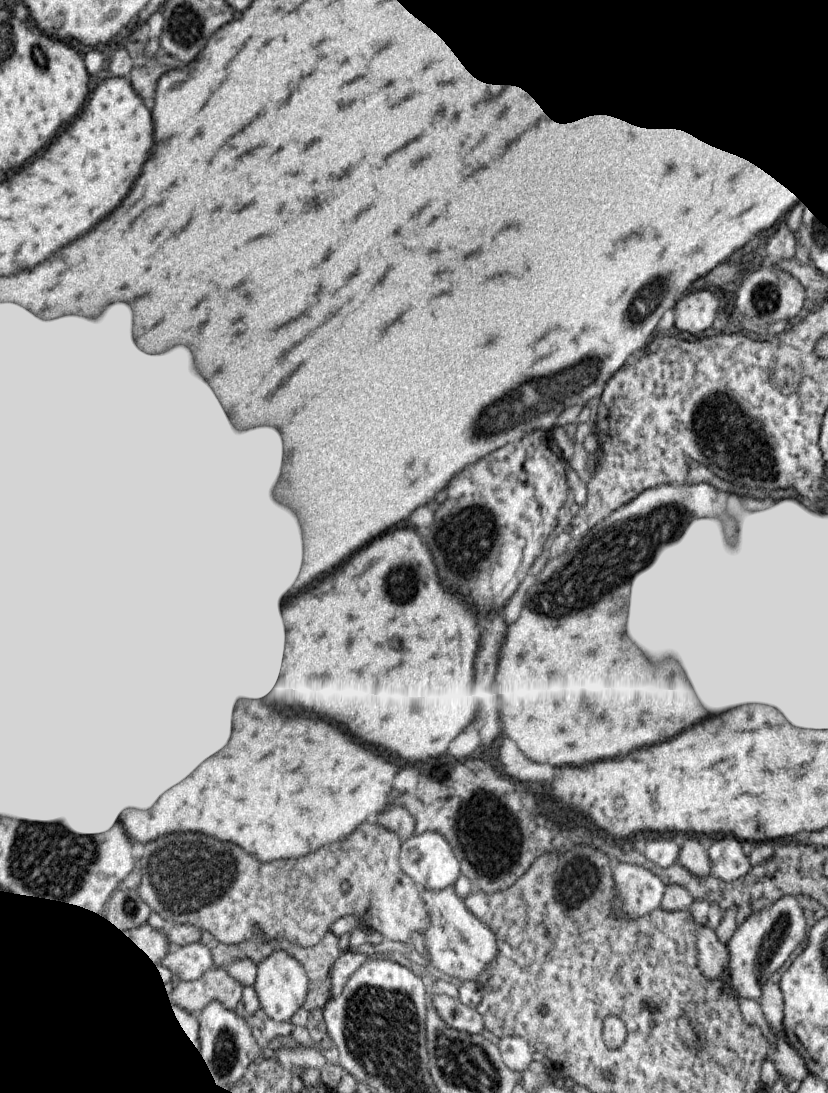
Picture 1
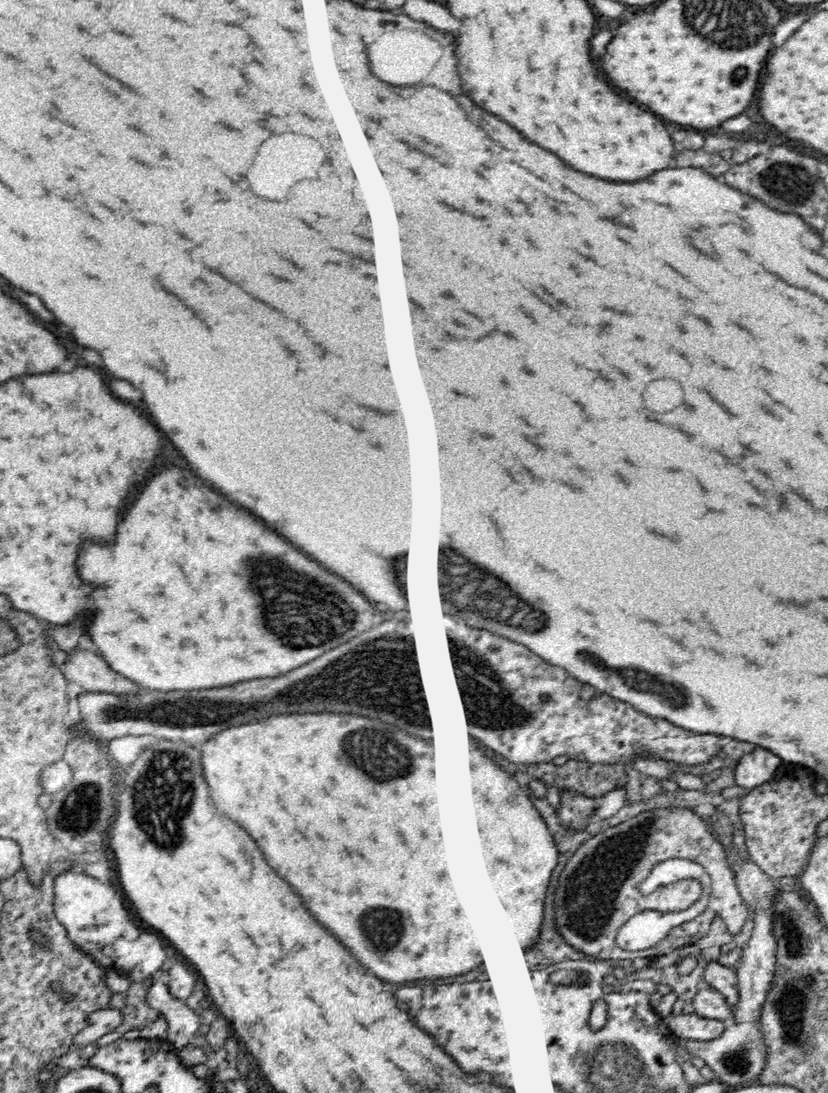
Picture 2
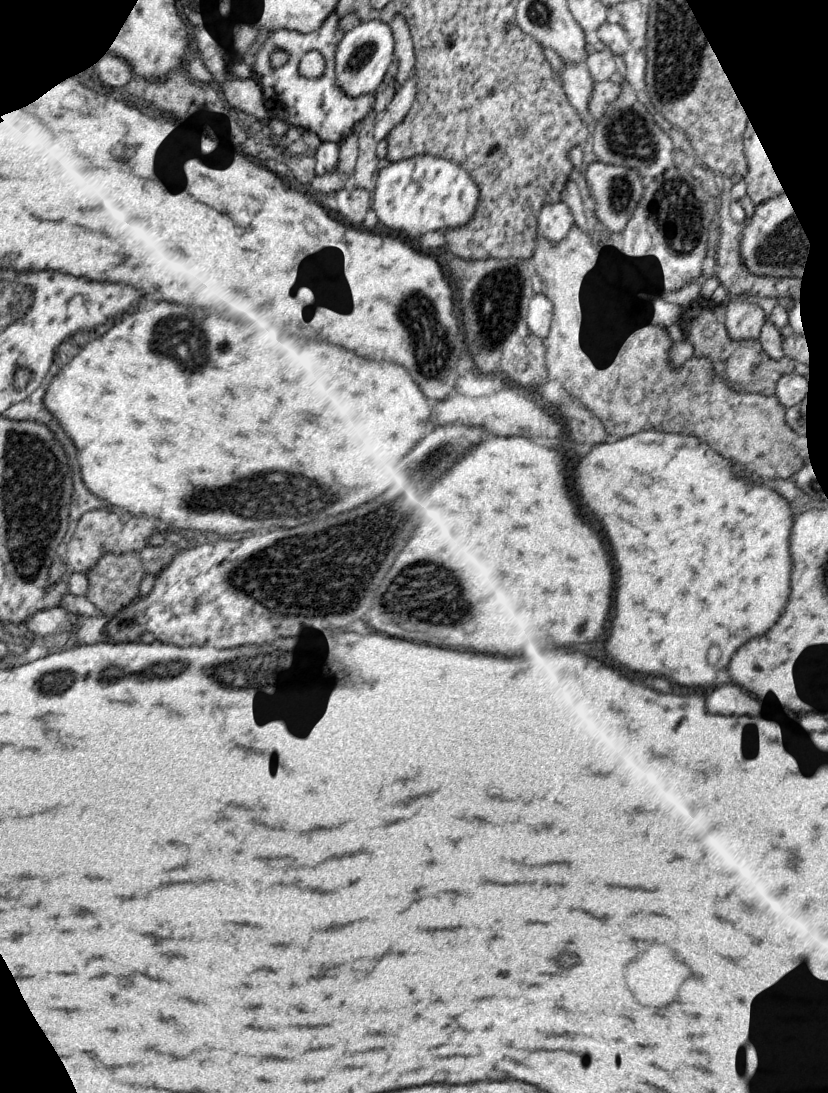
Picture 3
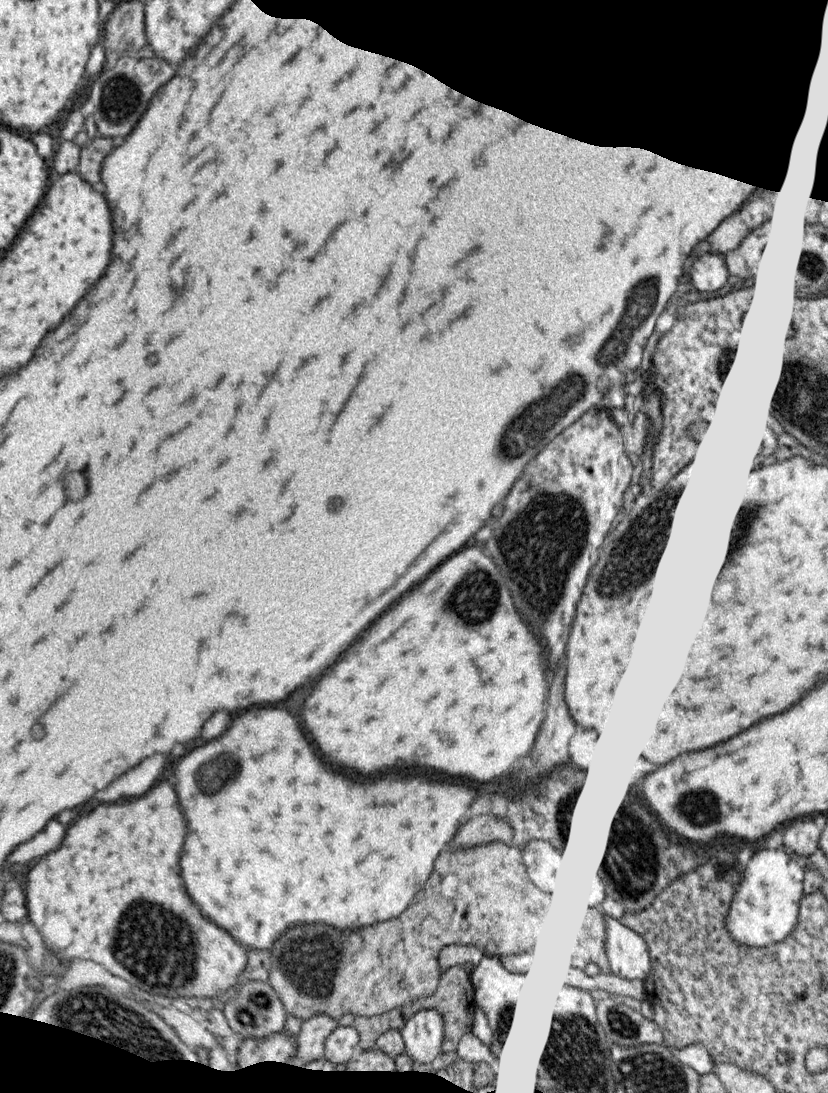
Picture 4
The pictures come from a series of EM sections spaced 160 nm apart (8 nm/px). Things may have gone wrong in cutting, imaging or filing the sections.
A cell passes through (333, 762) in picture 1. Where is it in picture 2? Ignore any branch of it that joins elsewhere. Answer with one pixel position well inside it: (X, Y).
(44, 465)

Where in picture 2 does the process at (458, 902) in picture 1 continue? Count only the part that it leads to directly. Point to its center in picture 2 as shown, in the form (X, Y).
(2, 859)

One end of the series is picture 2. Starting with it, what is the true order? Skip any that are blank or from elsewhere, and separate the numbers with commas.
2, 3, 4, 1

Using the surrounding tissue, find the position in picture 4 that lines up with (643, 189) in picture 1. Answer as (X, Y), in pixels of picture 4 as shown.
(629, 169)

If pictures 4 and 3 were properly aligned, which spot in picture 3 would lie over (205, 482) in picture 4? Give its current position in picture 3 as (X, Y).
(470, 871)

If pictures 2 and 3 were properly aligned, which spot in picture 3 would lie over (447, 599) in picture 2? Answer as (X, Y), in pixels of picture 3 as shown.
(339, 647)

